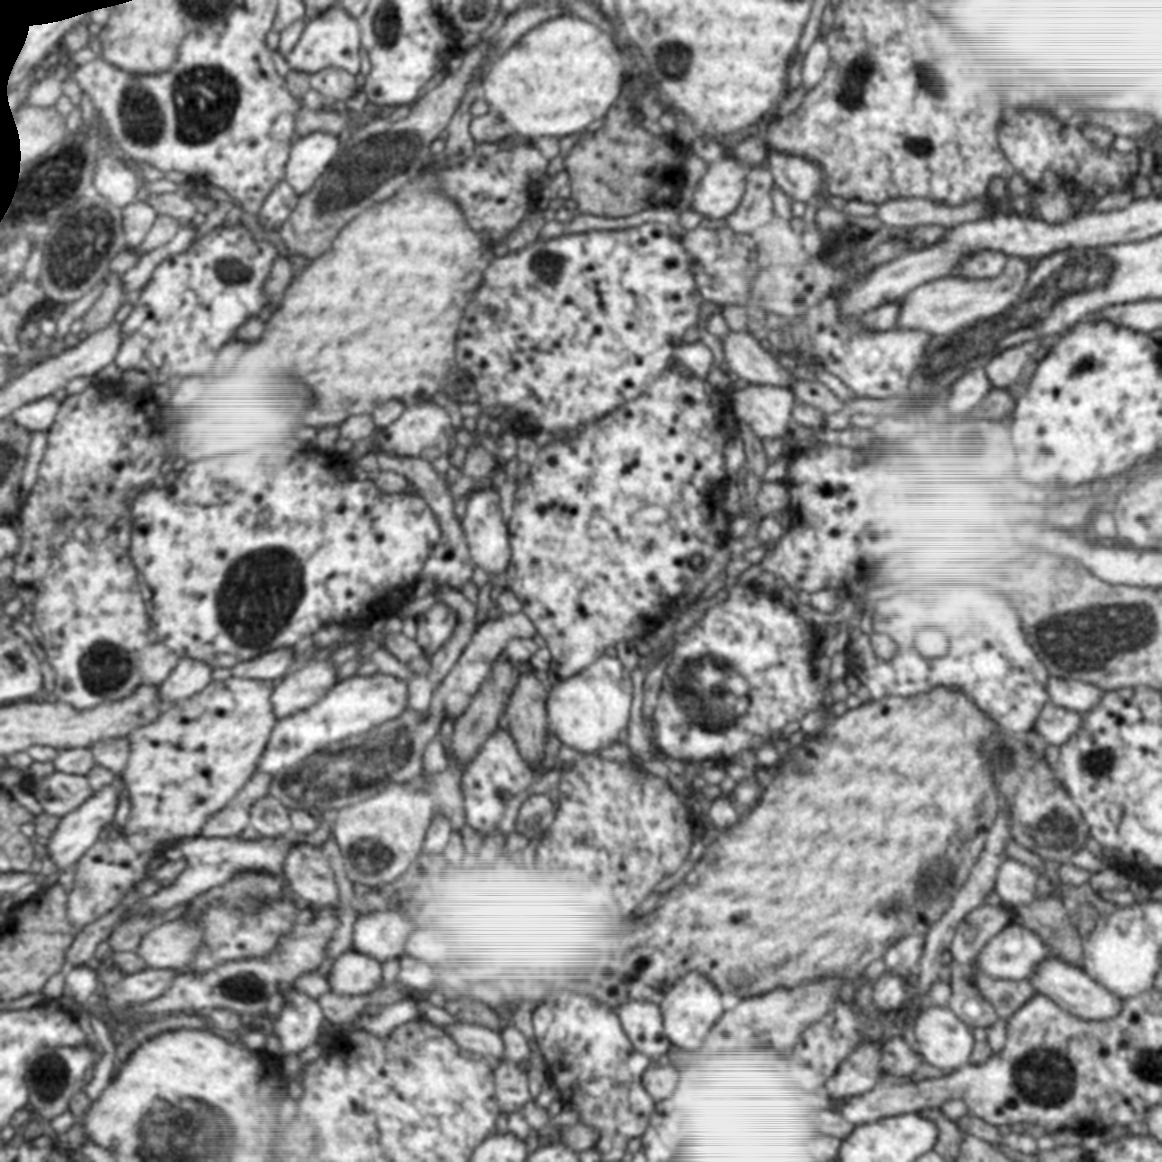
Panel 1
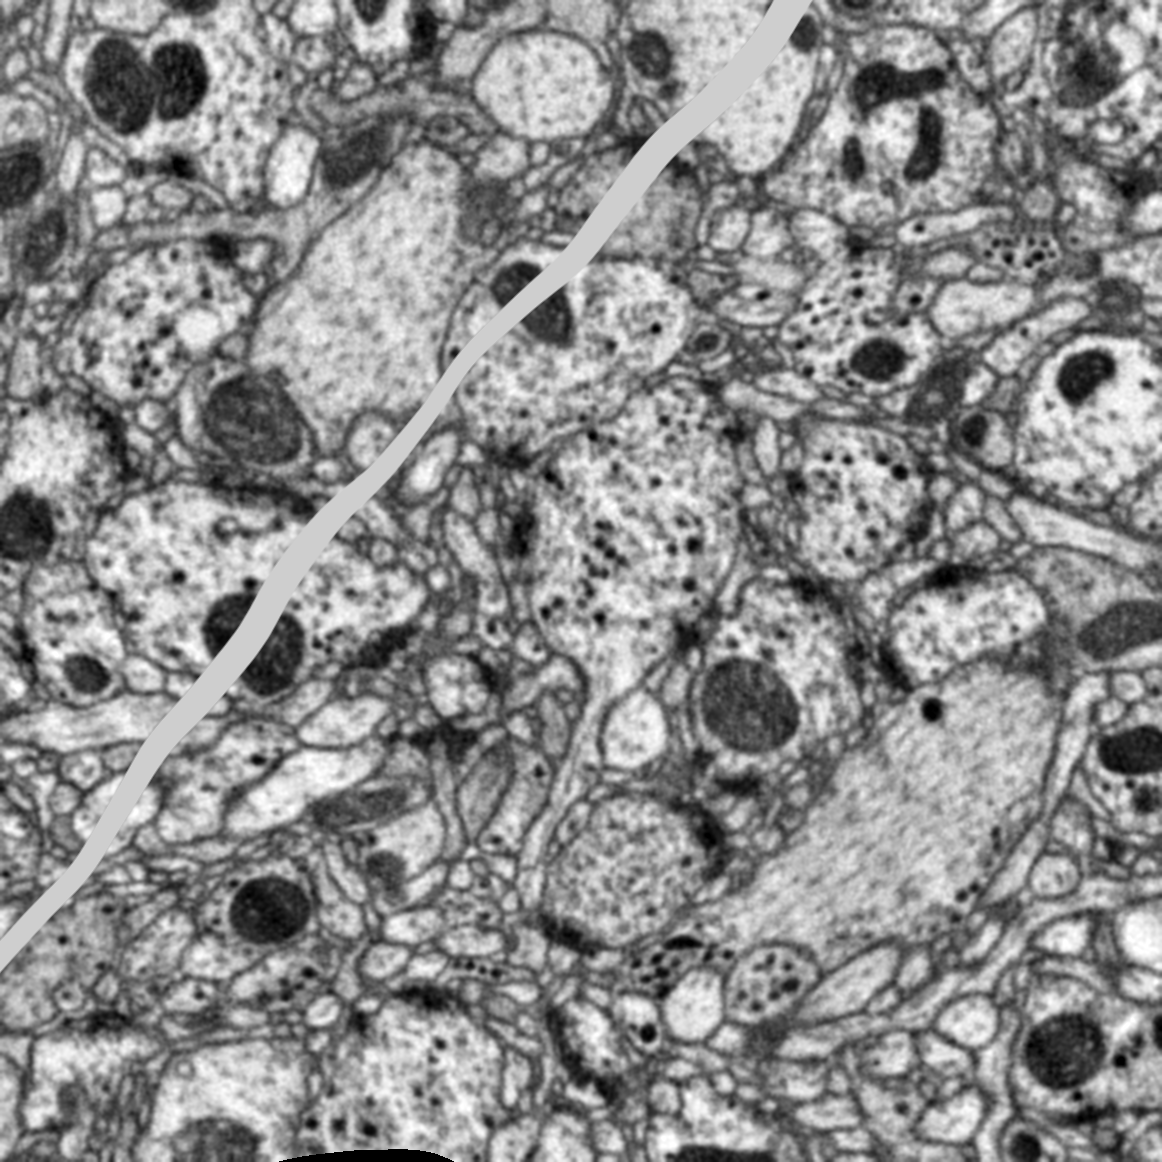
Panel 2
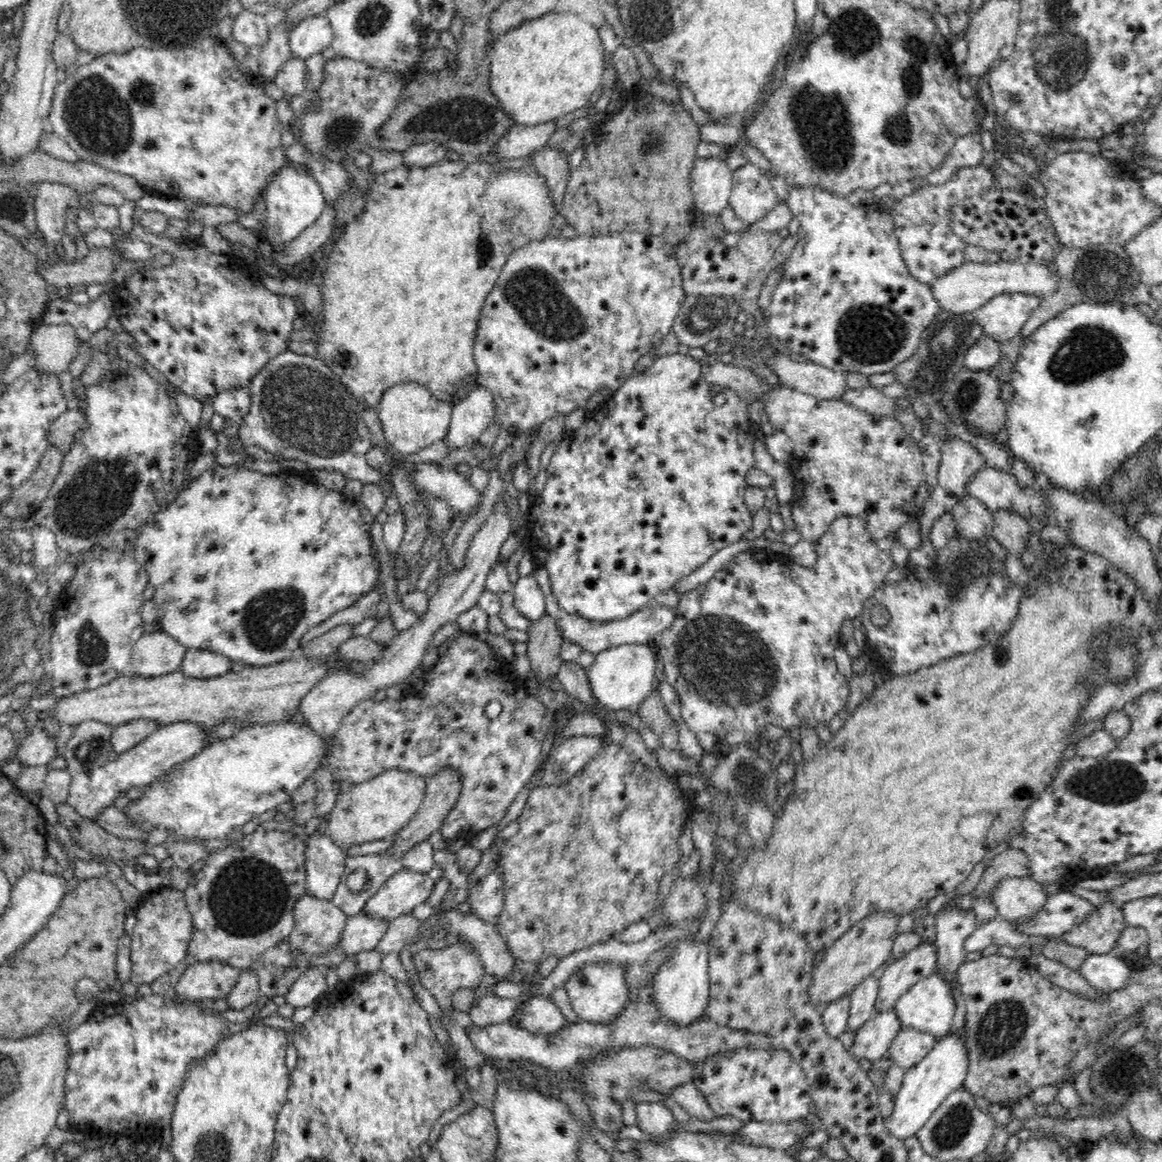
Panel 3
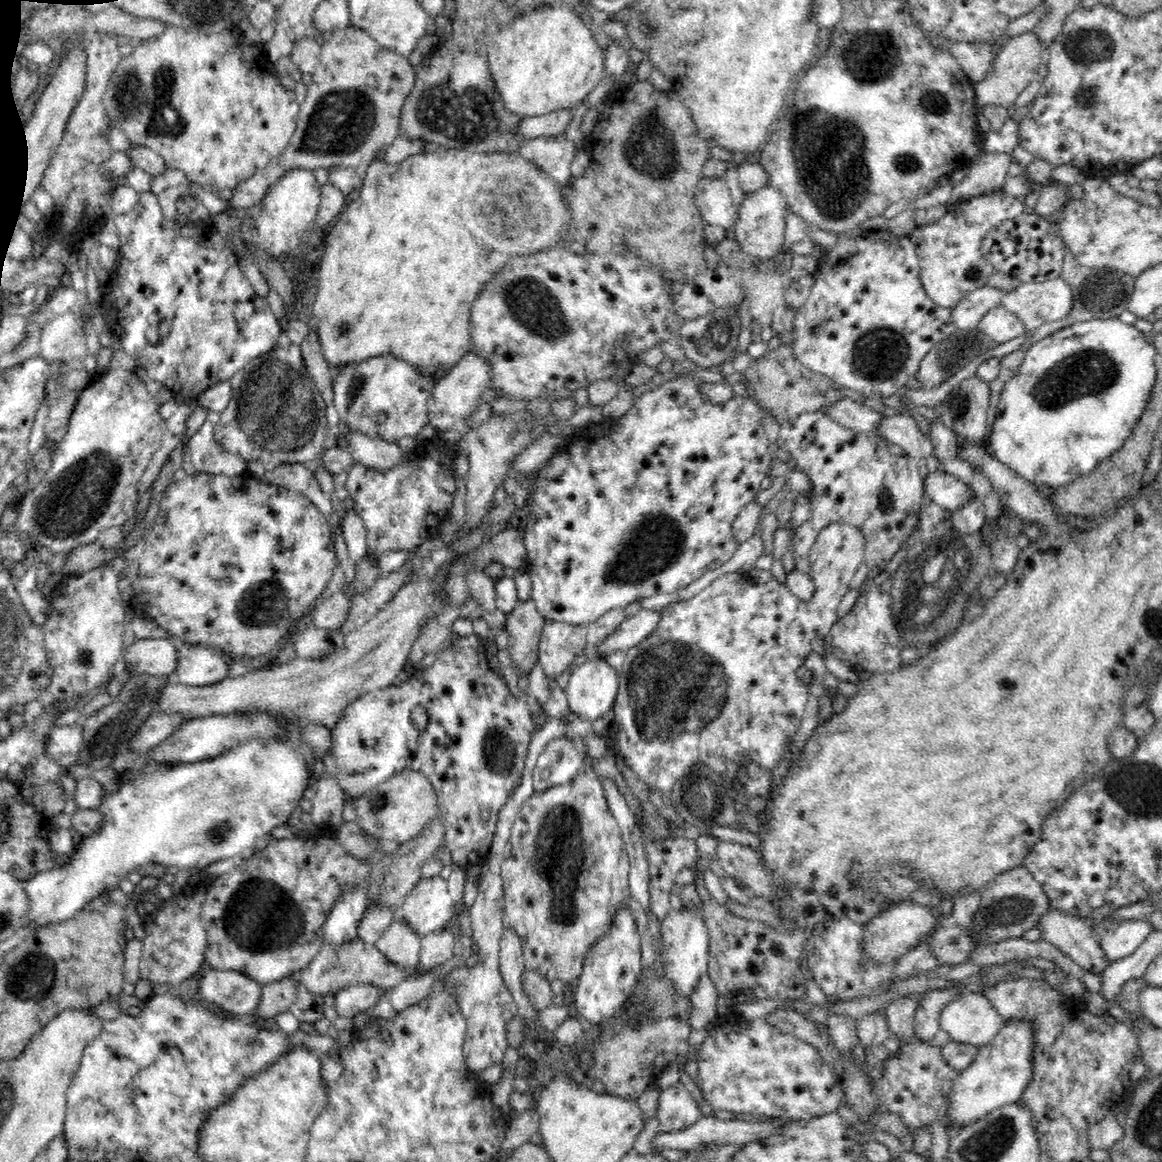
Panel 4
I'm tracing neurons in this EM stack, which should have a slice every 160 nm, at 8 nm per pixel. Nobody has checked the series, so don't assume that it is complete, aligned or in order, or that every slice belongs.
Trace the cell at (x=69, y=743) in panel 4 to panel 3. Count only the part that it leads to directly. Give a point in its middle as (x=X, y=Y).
(x=40, y=749)

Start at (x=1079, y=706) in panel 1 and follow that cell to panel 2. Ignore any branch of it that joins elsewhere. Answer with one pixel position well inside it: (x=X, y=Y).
(x=1131, y=687)

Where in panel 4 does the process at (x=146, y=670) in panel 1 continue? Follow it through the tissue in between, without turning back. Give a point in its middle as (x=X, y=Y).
(x=144, y=657)

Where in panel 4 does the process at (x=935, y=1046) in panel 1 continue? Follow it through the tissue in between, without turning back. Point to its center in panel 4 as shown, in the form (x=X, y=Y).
(x=972, y=1020)

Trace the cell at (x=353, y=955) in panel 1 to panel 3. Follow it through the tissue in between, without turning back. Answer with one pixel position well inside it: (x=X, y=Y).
(x=361, y=934)

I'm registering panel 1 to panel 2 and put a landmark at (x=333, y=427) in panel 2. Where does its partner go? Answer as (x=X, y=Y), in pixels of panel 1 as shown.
(x=360, y=386)

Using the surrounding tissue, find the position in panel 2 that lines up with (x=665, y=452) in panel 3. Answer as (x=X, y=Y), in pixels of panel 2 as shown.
(x=662, y=462)

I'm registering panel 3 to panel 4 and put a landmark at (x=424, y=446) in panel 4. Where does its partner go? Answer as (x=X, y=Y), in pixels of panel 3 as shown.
(x=451, y=452)

